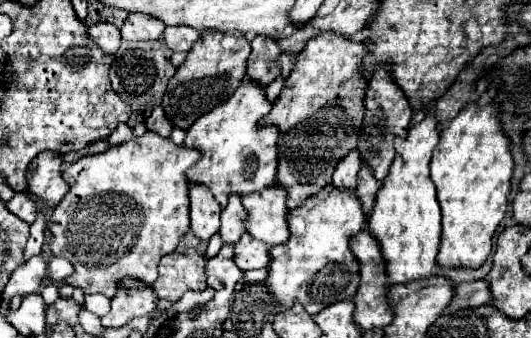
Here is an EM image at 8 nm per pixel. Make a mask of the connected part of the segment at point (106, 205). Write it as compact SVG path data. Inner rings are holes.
M146 131L142 137L122 143L120 147L110 147L106 153L88 155L68 165L62 177L70 185L70 191L48 219L52 255L66 257L74 265L74 273L68 275L64 283L80 287L84 295L104 293L110 299L114 297L118 283L126 277L152 285L158 277L156 267L160 257L172 253L178 247L180 237L188 231L190 199L184 171L198 159L200 155L194 149L178 147L170 139Z

